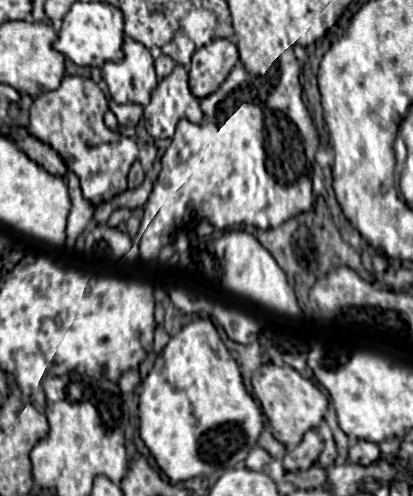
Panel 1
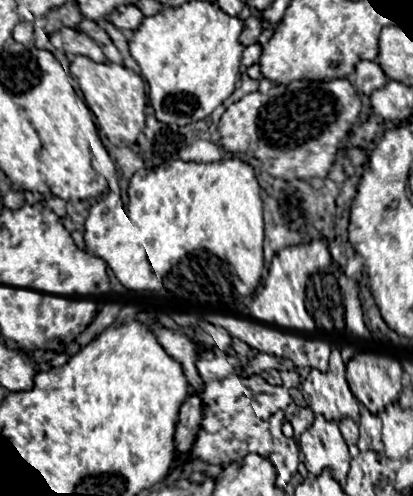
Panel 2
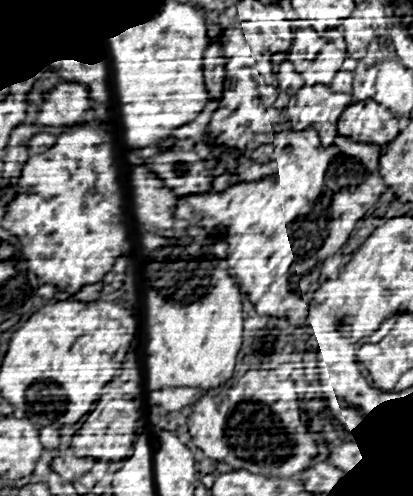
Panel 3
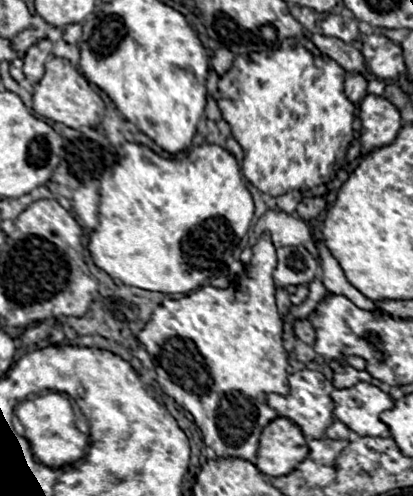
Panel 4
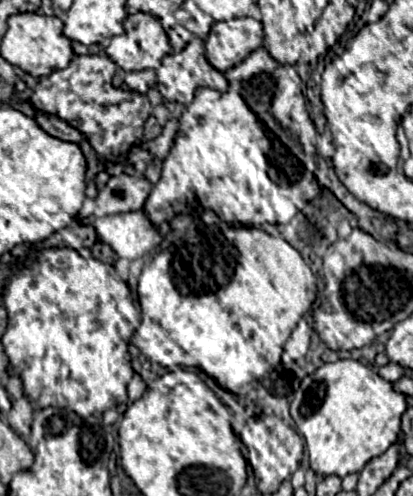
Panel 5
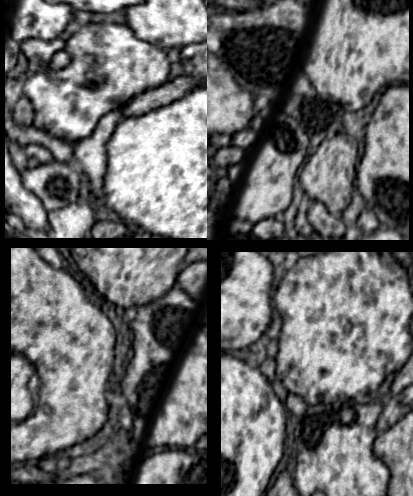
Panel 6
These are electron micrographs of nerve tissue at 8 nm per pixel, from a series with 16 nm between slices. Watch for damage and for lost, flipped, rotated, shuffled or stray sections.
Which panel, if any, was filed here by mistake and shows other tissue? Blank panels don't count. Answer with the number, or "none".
none

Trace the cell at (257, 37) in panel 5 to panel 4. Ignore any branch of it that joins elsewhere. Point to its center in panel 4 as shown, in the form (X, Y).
(281, 448)

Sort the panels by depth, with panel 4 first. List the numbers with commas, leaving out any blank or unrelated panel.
4, 6, 1, 2, 3, 5

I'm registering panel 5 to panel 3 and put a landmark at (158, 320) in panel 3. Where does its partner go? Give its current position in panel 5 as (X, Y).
(227, 309)

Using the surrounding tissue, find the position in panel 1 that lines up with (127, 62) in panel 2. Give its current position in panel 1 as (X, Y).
(329, 420)

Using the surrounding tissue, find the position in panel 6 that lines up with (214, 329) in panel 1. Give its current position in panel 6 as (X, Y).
(386, 95)

